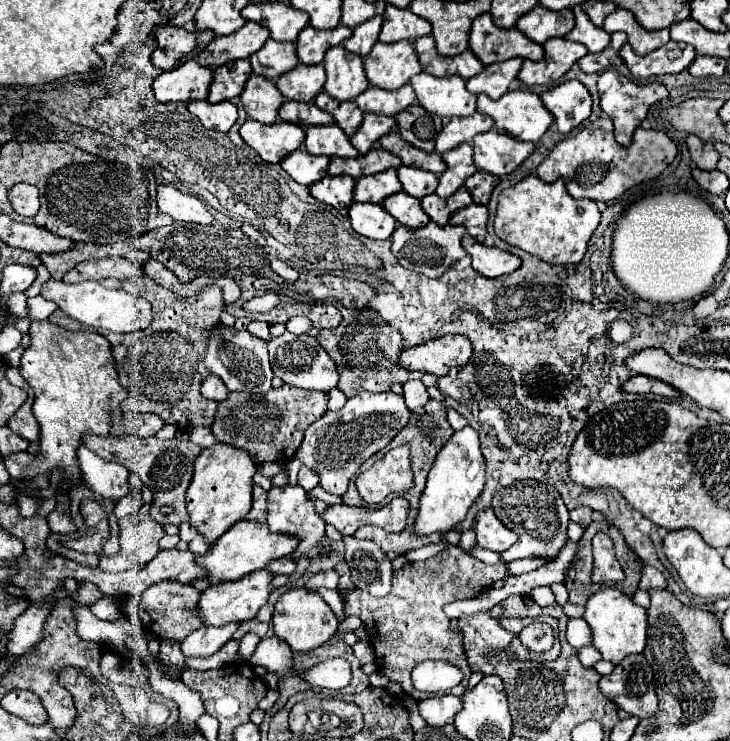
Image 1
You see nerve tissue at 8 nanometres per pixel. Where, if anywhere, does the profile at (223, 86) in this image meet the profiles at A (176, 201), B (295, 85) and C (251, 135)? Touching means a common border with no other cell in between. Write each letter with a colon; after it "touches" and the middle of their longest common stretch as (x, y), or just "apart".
A: apart
B: apart
C: apart

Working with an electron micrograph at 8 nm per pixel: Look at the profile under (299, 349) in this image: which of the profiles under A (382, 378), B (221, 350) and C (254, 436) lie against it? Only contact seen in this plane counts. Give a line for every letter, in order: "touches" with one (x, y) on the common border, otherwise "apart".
A: touches (331, 358)
B: touches (269, 358)
C: touches (305, 388)

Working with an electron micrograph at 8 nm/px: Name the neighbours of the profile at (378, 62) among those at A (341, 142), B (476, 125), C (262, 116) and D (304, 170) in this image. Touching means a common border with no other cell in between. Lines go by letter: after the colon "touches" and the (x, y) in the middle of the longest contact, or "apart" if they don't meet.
A: apart
B: apart
C: apart
D: apart

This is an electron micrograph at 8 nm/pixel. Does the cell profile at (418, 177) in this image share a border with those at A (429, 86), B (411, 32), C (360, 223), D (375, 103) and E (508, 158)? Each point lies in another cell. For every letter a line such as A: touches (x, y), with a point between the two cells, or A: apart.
A: apart
B: apart
C: apart
D: apart
E: apart

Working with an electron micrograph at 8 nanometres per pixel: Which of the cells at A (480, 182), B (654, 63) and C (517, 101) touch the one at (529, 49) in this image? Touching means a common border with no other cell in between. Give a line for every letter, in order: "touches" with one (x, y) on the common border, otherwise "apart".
A: apart
B: apart
C: apart

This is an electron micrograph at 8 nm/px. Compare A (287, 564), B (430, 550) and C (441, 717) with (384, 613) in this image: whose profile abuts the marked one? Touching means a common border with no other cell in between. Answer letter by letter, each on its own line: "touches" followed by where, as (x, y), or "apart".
A: apart
B: touches (430, 557)
C: touches (426, 698)

